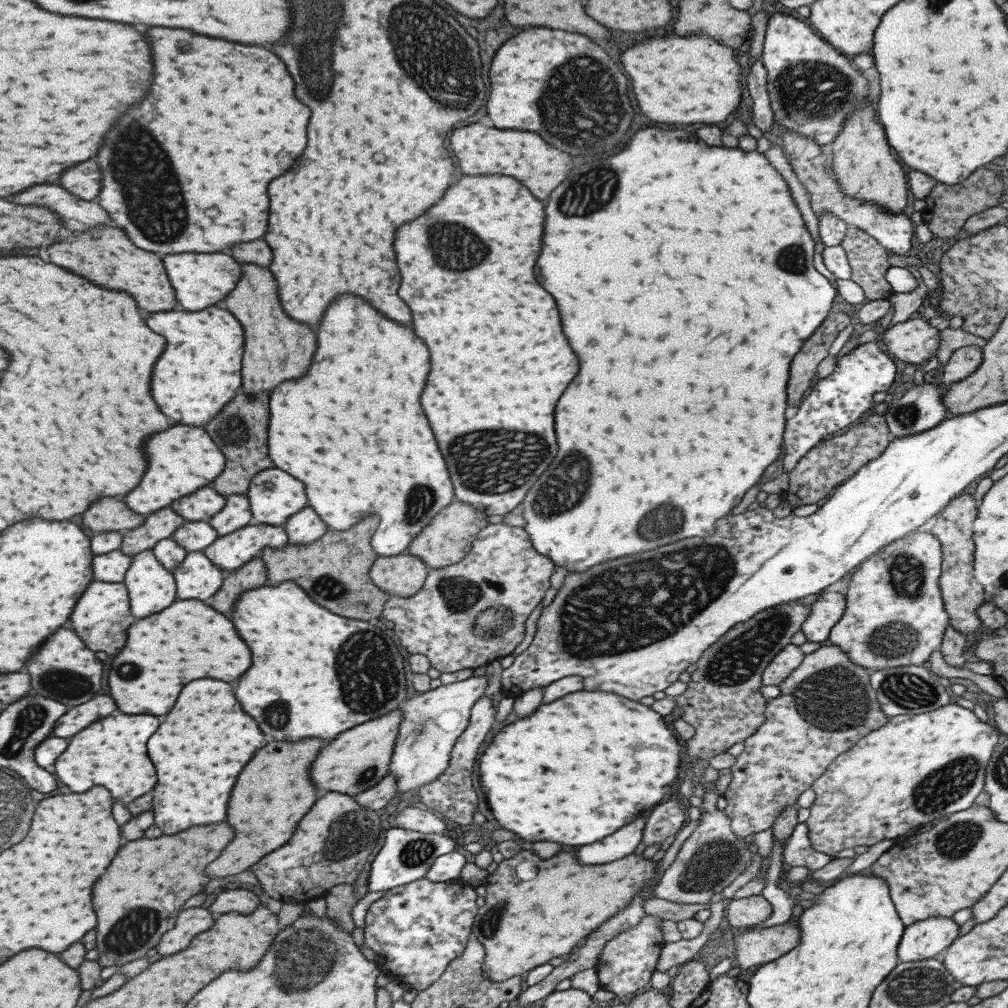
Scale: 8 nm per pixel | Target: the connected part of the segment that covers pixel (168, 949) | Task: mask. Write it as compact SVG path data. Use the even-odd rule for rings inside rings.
M190 908L190 910L184 910L184 912L178 914L176 926L162 936L162 940L160 940L160 944L158 944L156 950L160 954L164 954L164 956L176 954L176 952L188 948L188 942L198 932L208 930L212 924L214 924L214 918L212 918L212 914L206 908Z

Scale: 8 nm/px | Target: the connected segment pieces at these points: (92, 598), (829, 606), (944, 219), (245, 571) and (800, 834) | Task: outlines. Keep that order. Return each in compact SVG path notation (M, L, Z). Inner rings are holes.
M92 582L82 598L78 600L70 620L74 632L84 640L84 644L94 652L118 654L126 644L126 628L136 624L136 618L130 614L129 594L122 582Z
M823 592L810 605L810 616L804 620L801 631L808 642L824 642L828 640L833 626L844 614L844 595L838 592Z
M978 168L972 175L968 176L959 186L951 186L951 184L942 184L937 182L936 186L930 191L930 194L925 198L926 208L925 218L923 222L930 228L932 234L936 238L954 238L960 230L964 228L964 223L967 218L984 212L988 208L994 208L1000 204L1000 196L1004 194L1004 182L1001 177L998 177L996 170L988 168ZM950 208L956 208L958 212L952 214Z
M259 557L252 558L238 570L224 572L224 582L220 584L220 590L216 592L216 596L212 596L212 608L224 614L232 612L240 594L252 588L262 588L267 585L267 582L265 563Z
M798 823L790 837L786 839L783 848L783 862L791 867L804 867L808 871L821 870L828 862L832 862L833 856L816 851L810 844L808 826L806 823Z

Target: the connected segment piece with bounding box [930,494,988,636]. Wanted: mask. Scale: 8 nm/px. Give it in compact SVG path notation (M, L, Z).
M968 494L960 495L948 502L943 512L937 515L941 522L930 530L930 533L940 541L942 548L943 559L939 587L946 612L950 617L949 624L952 624L964 636L974 634L982 626L980 617L976 615L976 608L982 606L984 600L988 599L983 586L973 575L974 540L972 540L972 522L976 520L976 514L978 514L976 499Z

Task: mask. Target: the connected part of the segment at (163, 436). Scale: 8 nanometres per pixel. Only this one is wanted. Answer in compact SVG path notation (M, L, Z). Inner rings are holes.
M172 426L170 430L152 436L146 444L146 452L150 458L148 472L126 496L128 508L145 516L169 507L174 500L180 500L182 496L188 496L206 484L211 485L226 466L224 453L203 427Z

